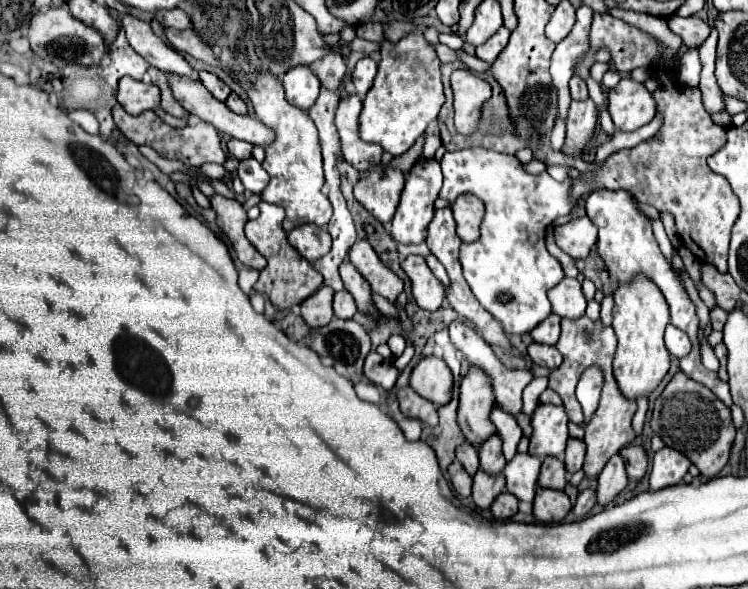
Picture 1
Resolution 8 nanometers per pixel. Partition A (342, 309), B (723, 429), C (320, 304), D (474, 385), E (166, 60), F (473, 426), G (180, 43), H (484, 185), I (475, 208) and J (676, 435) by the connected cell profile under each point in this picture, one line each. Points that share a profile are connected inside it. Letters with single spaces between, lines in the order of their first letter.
A
B J
C
D F
E
G
H
I

